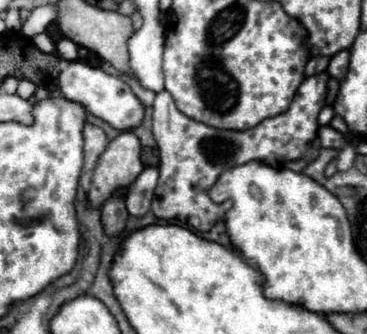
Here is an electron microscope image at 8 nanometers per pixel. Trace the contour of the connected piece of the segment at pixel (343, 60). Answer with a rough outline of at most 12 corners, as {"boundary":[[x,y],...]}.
{"boundary":[[348,51],[330,59],[328,75],[342,81],[350,61]]}

